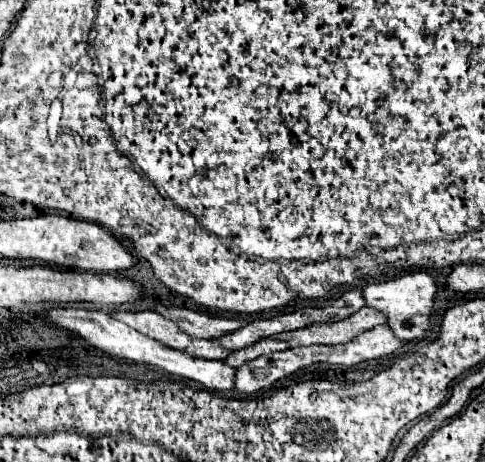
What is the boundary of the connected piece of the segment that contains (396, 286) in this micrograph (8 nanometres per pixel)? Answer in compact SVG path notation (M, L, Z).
M409 273L393 281L375 283L363 287L363 299L367 301L367 307L377 309L387 317L387 325L399 339L421 339L429 327L429 315L433 311L433 297L435 297L435 281L425 273Z

